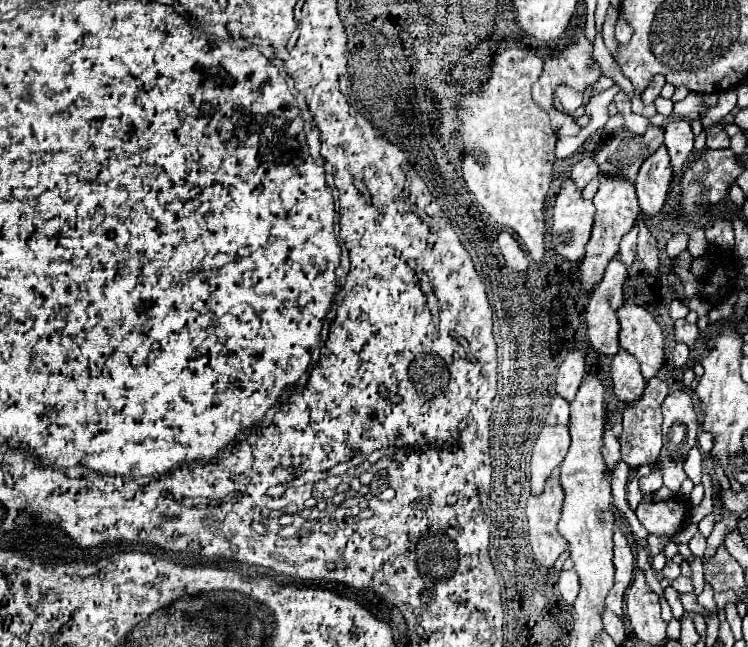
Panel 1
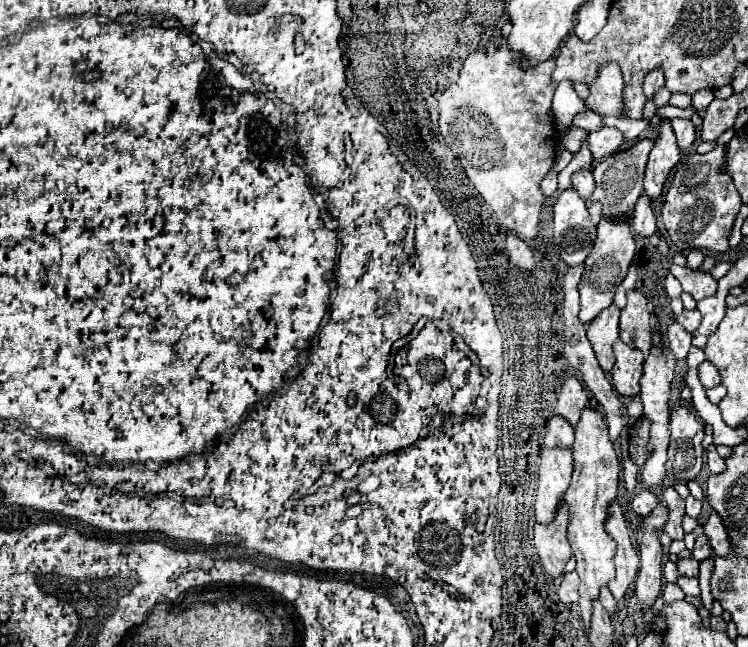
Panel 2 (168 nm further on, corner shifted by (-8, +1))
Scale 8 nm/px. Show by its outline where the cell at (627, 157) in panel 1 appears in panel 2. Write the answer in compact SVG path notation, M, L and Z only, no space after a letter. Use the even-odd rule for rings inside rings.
M644 137L644 139L638 139L632 147L620 149L620 151L612 153L610 157L606 157L604 161L596 163L596 167L594 167L596 189L592 193L592 201L602 203L604 215L618 217L620 213L632 213L634 211L634 205L642 193L642 179L644 179L646 161L648 161L652 147L654 147L654 139Z

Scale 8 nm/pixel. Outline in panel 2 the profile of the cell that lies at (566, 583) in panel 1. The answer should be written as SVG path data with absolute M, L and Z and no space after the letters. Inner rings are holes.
M576 571L564 575L562 585L558 587L560 601L562 603L576 603L578 601L578 585L580 585L580 581L578 581L578 573Z

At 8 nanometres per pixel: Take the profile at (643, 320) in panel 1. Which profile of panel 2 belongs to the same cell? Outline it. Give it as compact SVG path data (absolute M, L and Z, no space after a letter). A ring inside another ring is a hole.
M628 291L626 293L628 303L620 313L620 339L636 347L638 351L644 353L644 357L650 355L652 349L652 313L646 305L646 297L638 291Z

